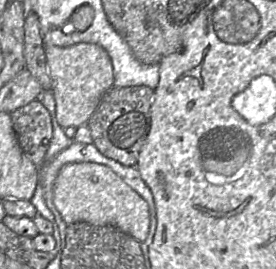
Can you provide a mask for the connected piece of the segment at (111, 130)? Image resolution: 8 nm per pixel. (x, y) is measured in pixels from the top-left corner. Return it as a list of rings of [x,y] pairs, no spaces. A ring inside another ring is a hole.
[[[145,86],[114,87],[102,97],[99,105],[89,118],[93,144],[99,152],[125,166],[136,167],[139,153],[150,131],[150,109],[154,89]]]

